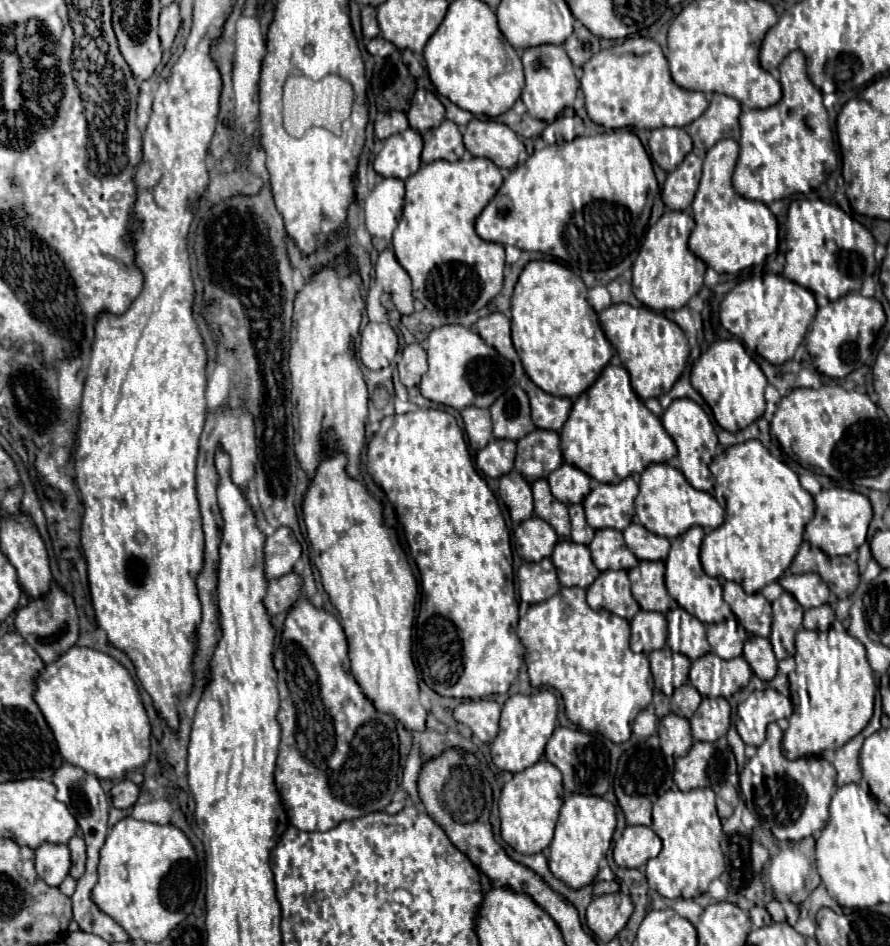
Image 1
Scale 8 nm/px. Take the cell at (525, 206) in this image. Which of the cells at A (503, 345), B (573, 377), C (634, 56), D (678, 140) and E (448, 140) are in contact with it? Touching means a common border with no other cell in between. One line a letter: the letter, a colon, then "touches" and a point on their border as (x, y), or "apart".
A: apart
B: touches (566, 265)
C: touches (610, 128)
D: touches (650, 155)
E: apart

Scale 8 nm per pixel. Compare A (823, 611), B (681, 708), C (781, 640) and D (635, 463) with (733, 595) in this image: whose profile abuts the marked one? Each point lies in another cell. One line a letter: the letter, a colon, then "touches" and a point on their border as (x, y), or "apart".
A: apart
B: apart
C: touches (771, 619)
D: apart

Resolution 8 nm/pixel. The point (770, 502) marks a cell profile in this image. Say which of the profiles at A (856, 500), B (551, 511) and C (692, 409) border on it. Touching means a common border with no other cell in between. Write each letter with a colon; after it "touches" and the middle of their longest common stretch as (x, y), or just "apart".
A: touches (811, 518)
B: apart
C: touches (711, 474)

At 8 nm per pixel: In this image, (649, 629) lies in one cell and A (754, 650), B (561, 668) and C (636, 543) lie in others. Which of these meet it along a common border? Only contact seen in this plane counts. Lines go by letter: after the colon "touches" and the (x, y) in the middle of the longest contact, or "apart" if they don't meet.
A: apart
B: touches (629, 642)
C: apart

